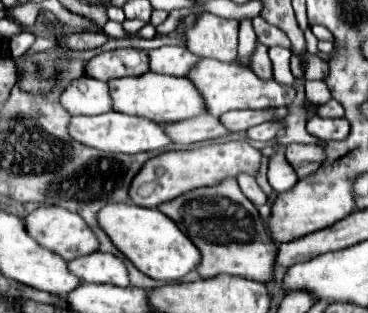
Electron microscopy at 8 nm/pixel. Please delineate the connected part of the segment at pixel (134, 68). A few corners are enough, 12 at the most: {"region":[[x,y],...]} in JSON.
{"region":[[134,48],[100,52],[84,64],[102,82],[148,72],[148,54]]}

